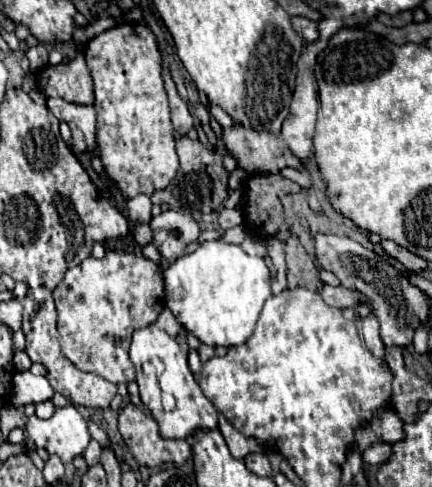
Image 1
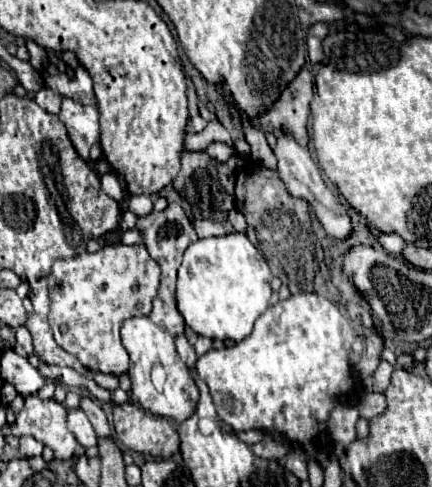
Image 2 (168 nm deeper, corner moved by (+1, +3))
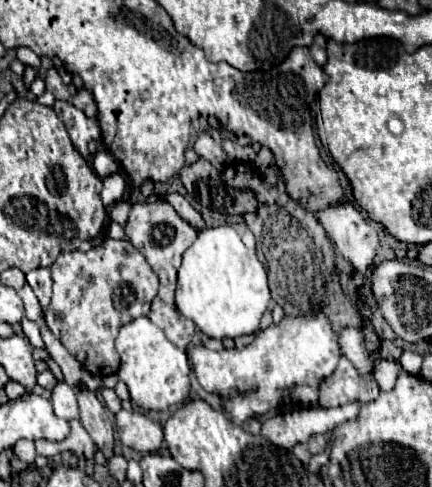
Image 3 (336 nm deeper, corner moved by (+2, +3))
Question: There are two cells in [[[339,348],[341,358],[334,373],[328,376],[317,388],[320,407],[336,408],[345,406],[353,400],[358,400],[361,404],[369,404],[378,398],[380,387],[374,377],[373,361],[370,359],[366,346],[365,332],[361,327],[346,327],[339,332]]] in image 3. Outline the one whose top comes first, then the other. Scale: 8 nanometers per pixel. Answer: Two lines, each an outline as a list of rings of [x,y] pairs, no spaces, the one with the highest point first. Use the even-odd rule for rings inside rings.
[[[346,327],[339,332],[341,356],[348,358],[358,371],[360,377],[373,373],[373,361],[366,346],[365,332],[361,327]]]
[[[341,356],[338,367],[317,388],[320,407],[336,408],[353,400],[369,404],[378,398],[380,387],[373,375],[360,377],[348,358]]]

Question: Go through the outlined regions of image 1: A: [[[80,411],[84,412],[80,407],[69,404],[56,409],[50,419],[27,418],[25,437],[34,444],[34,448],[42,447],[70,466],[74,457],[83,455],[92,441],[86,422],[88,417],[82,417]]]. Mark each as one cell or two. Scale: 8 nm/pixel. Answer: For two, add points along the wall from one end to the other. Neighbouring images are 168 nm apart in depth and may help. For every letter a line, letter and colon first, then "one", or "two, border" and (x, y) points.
A: one

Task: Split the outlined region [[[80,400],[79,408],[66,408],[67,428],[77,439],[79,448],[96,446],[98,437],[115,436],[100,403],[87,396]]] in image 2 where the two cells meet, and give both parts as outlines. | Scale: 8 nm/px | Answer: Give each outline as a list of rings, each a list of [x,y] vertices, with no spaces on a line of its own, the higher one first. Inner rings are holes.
[[[87,396],[85,398],[81,397],[80,400],[80,407],[83,409],[83,412],[86,412],[87,419],[90,420],[97,437],[115,436],[100,403],[96,400],[91,400]]]
[[[66,408],[67,409],[67,428],[72,432],[73,436],[77,439],[79,448],[85,449],[90,446],[97,445],[97,433],[87,419],[86,412],[79,408]]]

